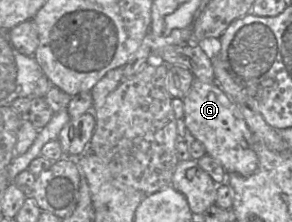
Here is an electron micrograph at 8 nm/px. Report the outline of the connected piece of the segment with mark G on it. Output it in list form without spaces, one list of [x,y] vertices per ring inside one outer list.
[[[194,79],[189,92],[183,98],[184,122],[190,133],[200,141],[206,154],[215,159],[227,173],[249,176],[258,167],[253,150],[253,138],[243,114],[232,99],[215,82]]]

